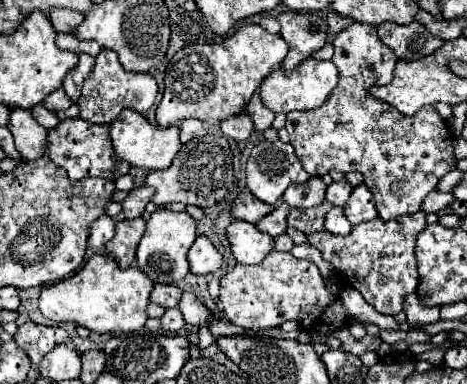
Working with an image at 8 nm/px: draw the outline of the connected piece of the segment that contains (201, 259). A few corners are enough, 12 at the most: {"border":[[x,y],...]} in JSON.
{"border":[[206,236],[188,250],[192,274],[220,270],[222,256]]}

